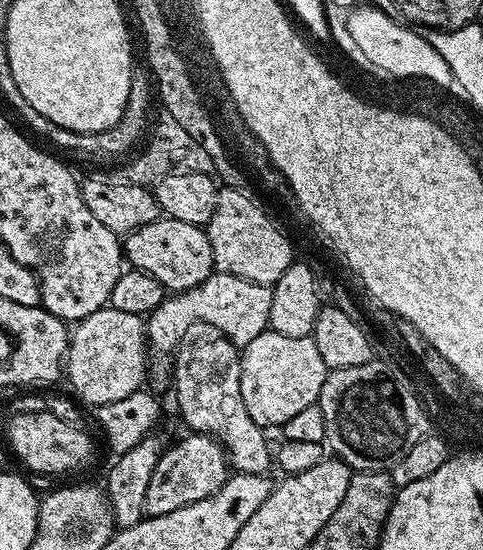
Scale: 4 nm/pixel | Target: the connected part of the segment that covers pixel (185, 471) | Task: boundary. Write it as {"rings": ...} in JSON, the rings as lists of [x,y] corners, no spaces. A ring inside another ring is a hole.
{"rings":[[[204,433],[186,436],[176,445],[168,444],[164,448],[163,454],[157,459],[157,467],[153,467],[153,475],[149,475],[149,488],[145,491],[143,508],[148,517],[169,515],[169,511],[177,511],[177,507],[197,503],[197,499],[205,499],[210,493],[215,493],[227,481],[229,462],[222,445]]]}

